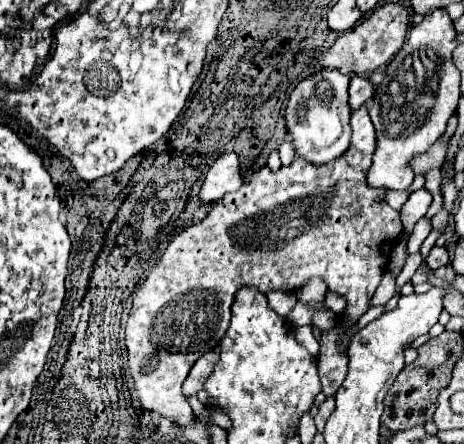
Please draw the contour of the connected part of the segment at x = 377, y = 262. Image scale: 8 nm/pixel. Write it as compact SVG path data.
M364 105L352 113L350 125L352 143L342 157L326 165L312 165L296 157L292 165L282 167L278 173L272 173L268 167L264 167L256 171L252 175L252 181L242 185L236 193L228 193L220 201L216 201L204 221L188 223L184 231L180 231L172 239L158 265L132 293L132 309L128 313L124 339L128 347L130 373L134 377L136 391L144 409L162 411L162 417L176 419L176 423L180 425L194 425L194 411L182 395L182 383L198 357L202 357L210 349L216 349L226 335L234 293L238 293L238 289L246 285L254 285L264 295L268 295L270 291L294 293L308 281L308 275L322 277L330 291L348 299L346 314L340 315L340 320L336 321L336 329L322 335L318 351L322 393L328 397L338 391L348 373L348 357L340 355L336 349L338 335L368 311L368 301L372 299L376 287L386 273L392 247L404 231L400 213L394 211L386 201L382 201L384 189L370 189L370 185L366 185L366 173L370 169L376 145L376 131Z

